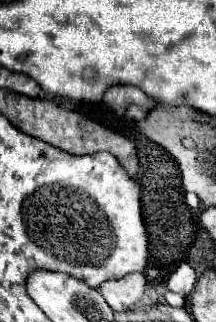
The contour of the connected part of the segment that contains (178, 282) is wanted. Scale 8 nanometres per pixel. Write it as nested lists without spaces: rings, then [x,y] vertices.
[[[181,264],[169,278],[169,290],[177,292],[181,296],[189,296],[193,286],[195,286],[195,272],[191,266]]]

